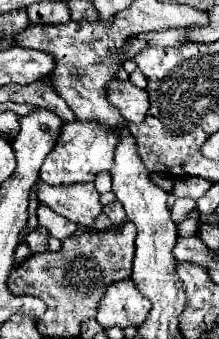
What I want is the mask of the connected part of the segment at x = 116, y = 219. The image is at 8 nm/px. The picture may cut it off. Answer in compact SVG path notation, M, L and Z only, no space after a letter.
M114 200L114 202L108 204L108 206L104 206L102 212L112 220L112 224L123 224L124 220L126 220L124 208L122 208L122 204L120 204L118 200Z

